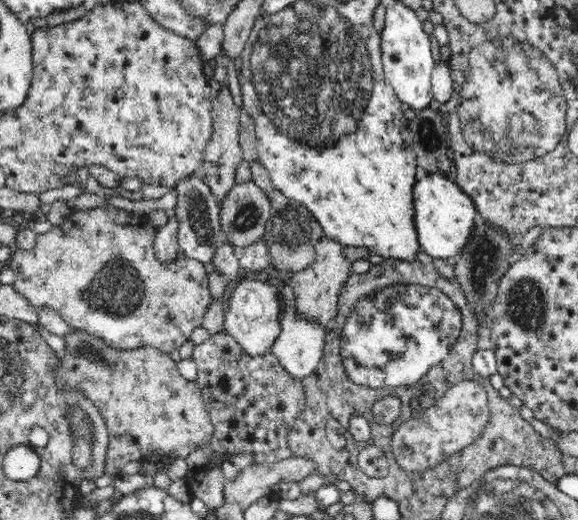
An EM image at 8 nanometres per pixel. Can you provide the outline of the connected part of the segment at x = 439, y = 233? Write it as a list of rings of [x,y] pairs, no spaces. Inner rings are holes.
[[[438,172],[429,174],[416,181],[413,189],[413,203],[416,209],[416,229],[420,236],[423,253],[435,259],[447,259],[463,253],[463,249],[472,241],[476,231],[476,203],[463,192],[454,181]]]

